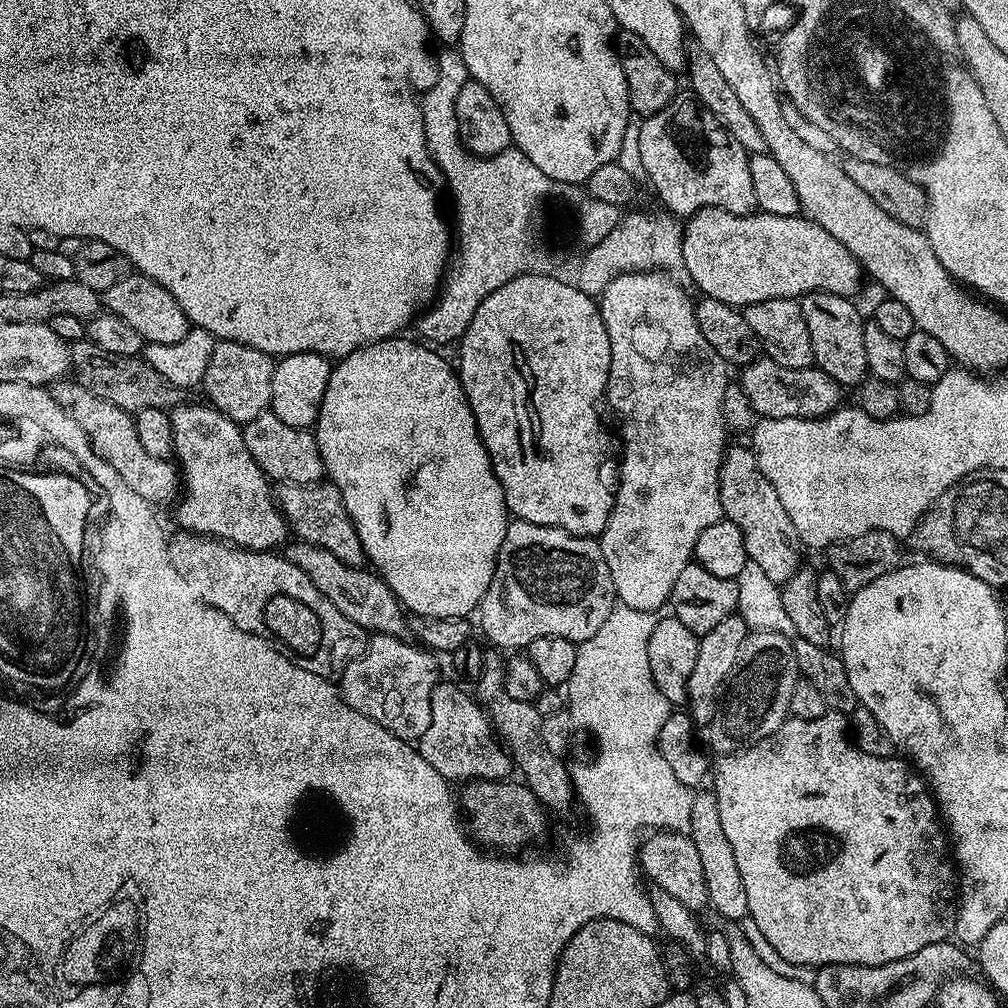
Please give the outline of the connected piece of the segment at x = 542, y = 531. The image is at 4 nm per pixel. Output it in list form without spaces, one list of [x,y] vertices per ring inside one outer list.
[[[513,519],[498,550],[490,586],[480,600],[478,617],[481,630],[497,644],[493,644],[497,649],[524,650],[530,642],[534,642],[534,638],[557,636],[577,642],[589,640],[598,634],[598,626],[606,622],[616,603],[616,591],[606,566],[606,558],[602,558],[599,539],[575,536],[561,528],[552,528],[549,524],[531,524]]]

